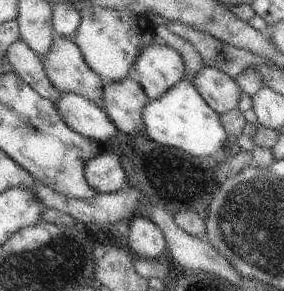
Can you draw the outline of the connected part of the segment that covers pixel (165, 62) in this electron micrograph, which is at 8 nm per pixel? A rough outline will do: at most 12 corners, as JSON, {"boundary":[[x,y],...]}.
{"boundary":[[152,43],[132,73],[150,100],[185,74],[176,49]]}

